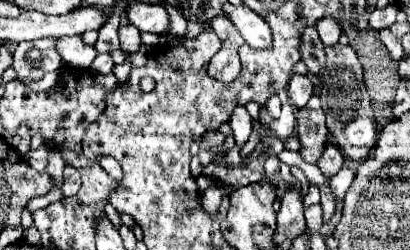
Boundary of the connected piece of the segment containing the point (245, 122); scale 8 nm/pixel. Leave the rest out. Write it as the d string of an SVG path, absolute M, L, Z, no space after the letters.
M237 106L229 122L236 145L242 147L249 139L253 129L252 117L244 106Z

